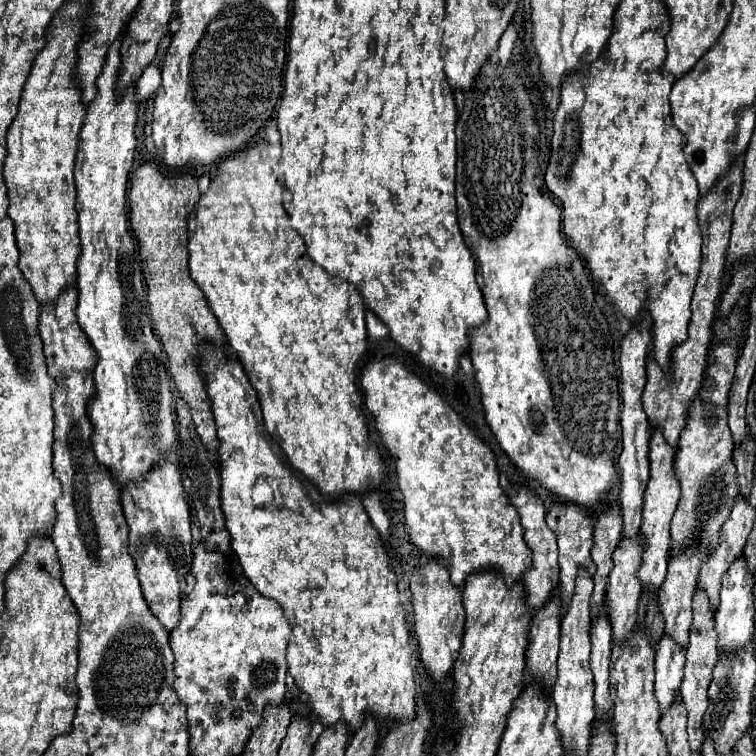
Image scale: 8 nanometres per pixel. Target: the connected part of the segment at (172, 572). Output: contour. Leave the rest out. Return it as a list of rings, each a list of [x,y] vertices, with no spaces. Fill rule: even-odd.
[[[160,459],[160,463],[146,475],[144,483],[128,487],[122,493],[124,517],[130,527],[130,555],[136,561],[144,599],[152,615],[170,633],[176,623],[180,623],[180,595],[186,587],[186,575],[192,565],[190,507],[180,473],[168,459]]]

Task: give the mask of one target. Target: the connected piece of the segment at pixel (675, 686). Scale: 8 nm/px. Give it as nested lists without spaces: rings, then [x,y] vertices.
[[[662,637],[658,651],[656,651],[656,699],[660,711],[668,711],[680,691],[680,683],[684,679],[684,655],[686,651],[676,645],[670,637]]]

